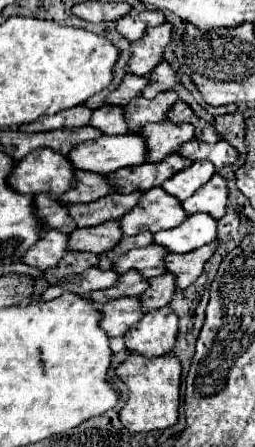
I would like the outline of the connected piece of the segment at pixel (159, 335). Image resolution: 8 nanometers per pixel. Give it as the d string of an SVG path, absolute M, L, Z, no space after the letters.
M166 305L156 311L148 311L134 327L124 335L124 347L130 353L144 357L160 357L172 351L178 335L178 317Z

